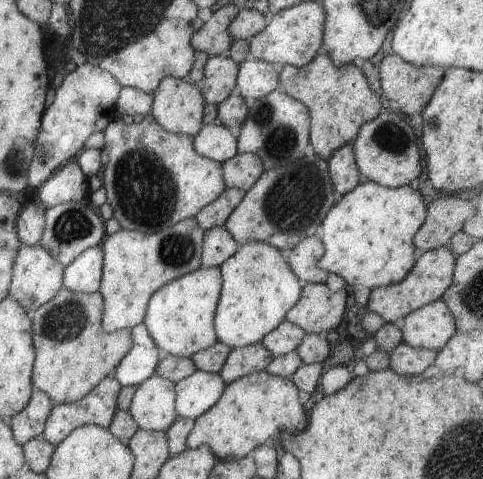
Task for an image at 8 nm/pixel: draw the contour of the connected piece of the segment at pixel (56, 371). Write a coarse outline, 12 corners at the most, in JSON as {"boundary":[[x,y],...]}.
{"boundary":[[98,291],[30,312],[34,390],[80,400],[130,350]]}

